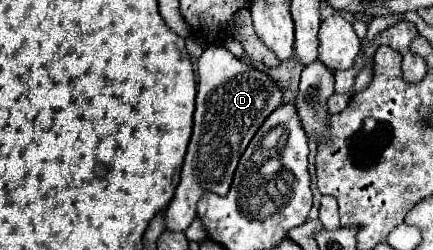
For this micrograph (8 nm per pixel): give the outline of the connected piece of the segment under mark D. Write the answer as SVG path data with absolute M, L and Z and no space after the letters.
M208 45L208 49L198 59L194 131L184 157L180 183L176 187L174 199L166 209L166 229L186 231L186 227L196 217L196 201L200 199L200 193L228 193L244 149L266 121L266 117L280 105L282 89L270 75L234 57L222 45Z

